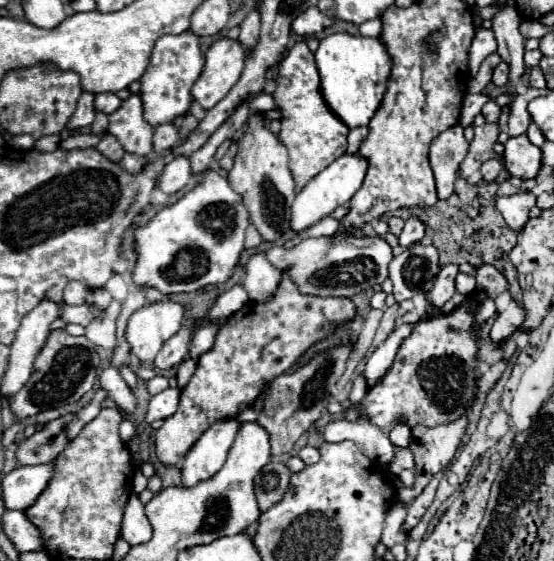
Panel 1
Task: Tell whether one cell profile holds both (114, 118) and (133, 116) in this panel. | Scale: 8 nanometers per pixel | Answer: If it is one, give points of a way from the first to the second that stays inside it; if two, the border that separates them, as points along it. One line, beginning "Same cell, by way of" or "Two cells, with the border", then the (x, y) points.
Same cell, by way of (123, 114)

